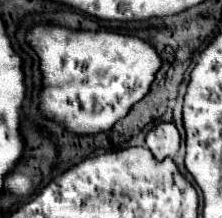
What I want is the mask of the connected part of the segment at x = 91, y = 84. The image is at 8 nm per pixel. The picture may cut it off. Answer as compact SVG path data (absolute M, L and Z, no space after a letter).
M35 24L25 32L25 40L39 56L43 78L39 112L75 136L109 132L147 96L149 86L161 68L161 56L157 50L139 36Z

